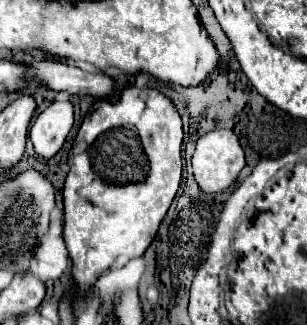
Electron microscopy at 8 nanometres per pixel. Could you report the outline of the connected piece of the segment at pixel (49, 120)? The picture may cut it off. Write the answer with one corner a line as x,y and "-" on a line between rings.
53,102
49,104
31,124
29,140
33,142
33,150
41,160
53,158
73,126
73,104
71,102

